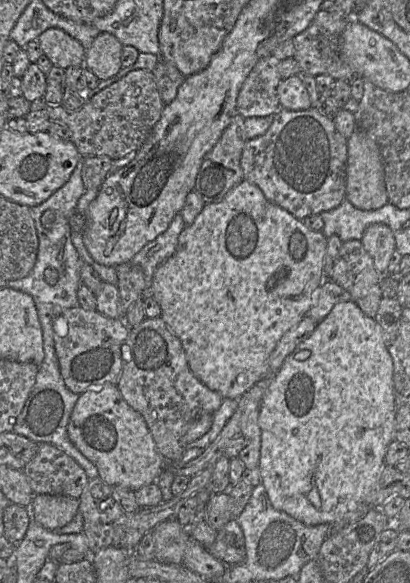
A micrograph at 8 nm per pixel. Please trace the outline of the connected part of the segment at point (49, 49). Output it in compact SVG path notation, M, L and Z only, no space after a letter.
M49 28L38 38L43 53L53 66L66 70L84 66L86 49L82 44L59 28Z

